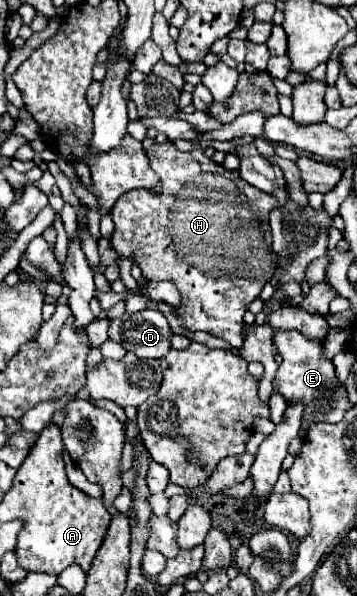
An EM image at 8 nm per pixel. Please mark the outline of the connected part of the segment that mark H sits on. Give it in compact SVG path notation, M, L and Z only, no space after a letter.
M167 140L159 146L151 146L145 154L151 160L151 168L159 176L159 194L141 188L129 190L117 200L109 212L115 222L111 244L119 256L133 256L147 280L169 280L177 286L181 294L181 306L175 308L173 314L187 332L205 330L217 338L223 338L231 346L241 348L241 330L245 328L243 314L247 312L247 306L259 296L263 286L273 280L277 270L269 214L271 210L285 206L289 194L285 186L273 190L271 194L249 186L237 170L233 172L213 162L203 148L181 152L171 140Z

